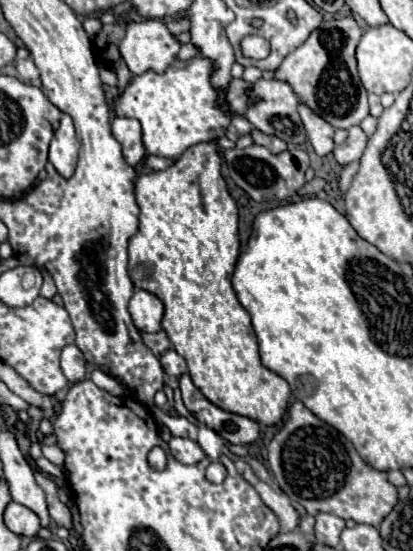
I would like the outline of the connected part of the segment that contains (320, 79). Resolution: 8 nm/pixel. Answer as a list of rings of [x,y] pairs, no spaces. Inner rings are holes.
[[[352,16],[324,20],[302,46],[298,46],[284,58],[284,62],[276,70],[276,78],[288,82],[294,88],[298,100],[308,104],[334,128],[348,130],[368,116],[368,92],[358,78],[354,56],[360,38],[362,30]]]

